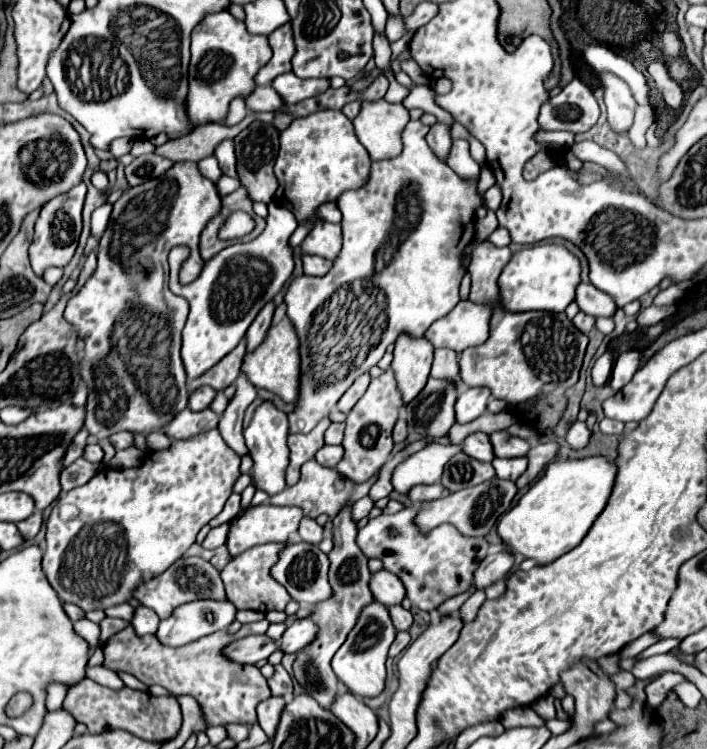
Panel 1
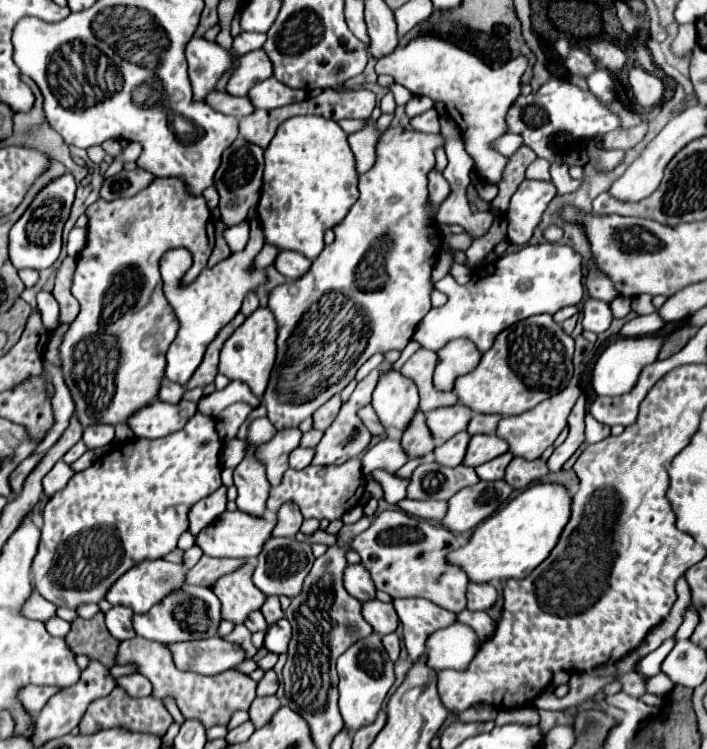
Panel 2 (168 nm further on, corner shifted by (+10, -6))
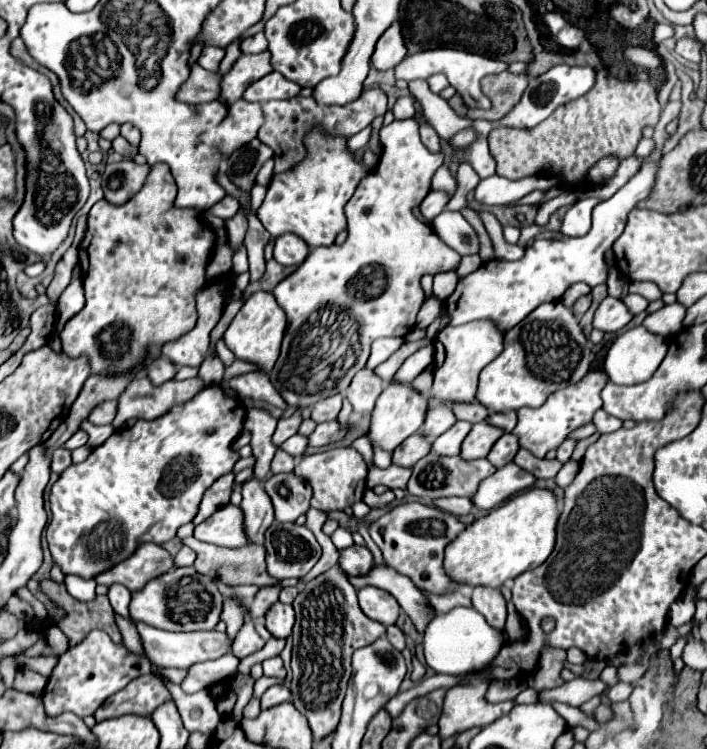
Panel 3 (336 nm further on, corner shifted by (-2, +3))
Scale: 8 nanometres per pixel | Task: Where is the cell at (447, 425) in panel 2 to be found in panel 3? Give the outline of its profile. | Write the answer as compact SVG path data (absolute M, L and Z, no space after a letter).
M437 405L433 409L427 411L427 417L425 417L425 425L421 427L421 433L435 441L439 435L443 435L447 429L451 429L453 425L457 423L457 417L453 415L451 407L449 405Z

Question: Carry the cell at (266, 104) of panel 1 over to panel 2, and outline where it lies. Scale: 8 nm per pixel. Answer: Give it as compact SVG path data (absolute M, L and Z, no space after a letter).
M211 90L209 96L205 96L205 104L209 104L213 110L227 114L227 116L235 116L235 118L243 118L247 114L251 114L255 108L251 106L249 98L239 98L239 96L229 96L227 92L219 92L219 90Z

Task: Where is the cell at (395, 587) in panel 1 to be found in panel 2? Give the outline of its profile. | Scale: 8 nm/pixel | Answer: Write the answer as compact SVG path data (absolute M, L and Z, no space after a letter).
M349 564L345 568L345 590L359 602L375 598L375 586L369 572L361 564Z

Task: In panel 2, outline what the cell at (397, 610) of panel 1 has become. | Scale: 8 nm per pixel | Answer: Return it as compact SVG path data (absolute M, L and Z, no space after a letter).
M373 598L369 602L363 602L361 604L361 614L371 624L373 632L377 632L381 636L389 634L389 632L395 632L397 624L399 624L399 618L397 618L397 612L395 612L393 604L381 602L377 598Z

